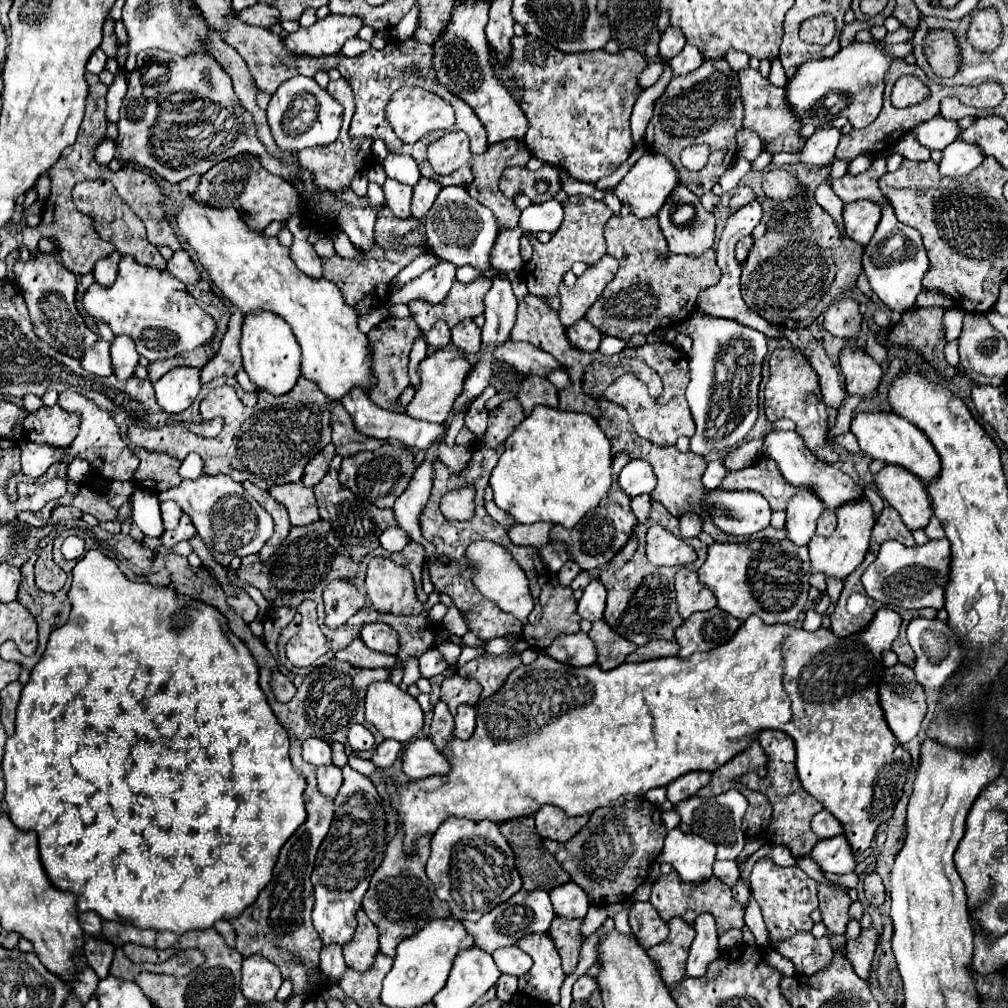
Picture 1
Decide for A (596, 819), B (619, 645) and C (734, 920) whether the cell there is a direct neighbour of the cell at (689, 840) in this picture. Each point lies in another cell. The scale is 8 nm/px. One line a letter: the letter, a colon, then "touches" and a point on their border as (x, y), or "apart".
A: touches (663, 846)
B: apart
C: touches (689, 882)

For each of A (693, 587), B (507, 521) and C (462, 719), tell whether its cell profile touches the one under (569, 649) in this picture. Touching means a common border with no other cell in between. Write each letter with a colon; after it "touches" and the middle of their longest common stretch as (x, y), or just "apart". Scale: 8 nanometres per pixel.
A: apart
B: apart
C: apart

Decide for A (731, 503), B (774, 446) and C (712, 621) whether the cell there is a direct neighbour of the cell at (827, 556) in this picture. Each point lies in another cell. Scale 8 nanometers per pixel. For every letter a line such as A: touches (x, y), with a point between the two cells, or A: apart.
A: apart
B: touches (847, 501)
C: apart

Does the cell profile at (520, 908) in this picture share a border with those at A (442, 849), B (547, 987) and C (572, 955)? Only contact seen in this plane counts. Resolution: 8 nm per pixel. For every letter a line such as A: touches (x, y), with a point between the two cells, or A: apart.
A: touches (492, 910)
B: touches (531, 933)
C: touches (551, 923)

